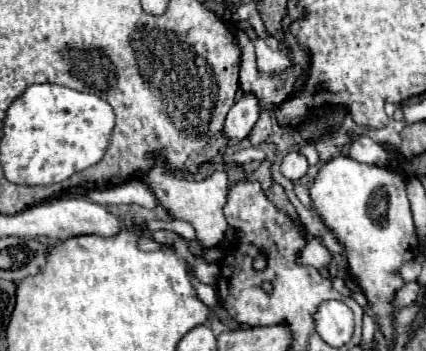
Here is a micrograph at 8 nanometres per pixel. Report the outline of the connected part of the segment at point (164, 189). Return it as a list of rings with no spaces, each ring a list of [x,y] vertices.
[[[155,152],[151,156],[153,156],[155,164],[149,170],[145,170],[137,176],[155,192],[155,196],[159,198],[163,208],[173,218],[185,220],[195,228],[197,238],[203,244],[203,248],[217,246],[223,240],[225,230],[227,230],[227,222],[225,222],[225,216],[223,216],[223,206],[227,202],[227,188],[229,188],[227,170],[217,170],[217,172],[213,172],[211,176],[207,176],[203,180],[195,180],[195,178],[177,176],[177,172],[169,166],[167,158],[161,152]]]

